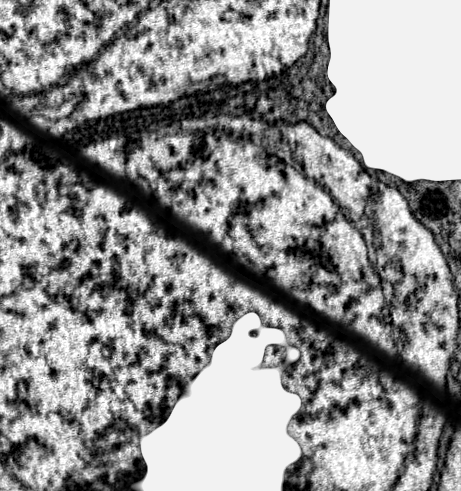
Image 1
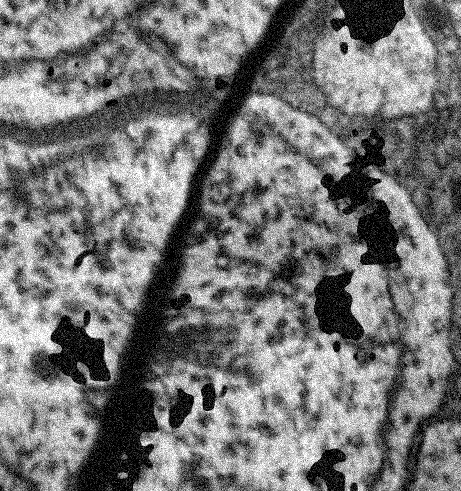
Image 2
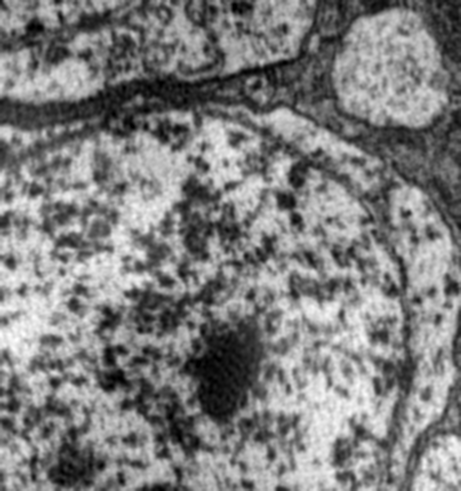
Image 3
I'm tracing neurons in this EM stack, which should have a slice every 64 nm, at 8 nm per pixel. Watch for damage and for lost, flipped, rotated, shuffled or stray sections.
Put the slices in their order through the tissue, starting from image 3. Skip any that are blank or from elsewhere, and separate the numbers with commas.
3, 2, 1

